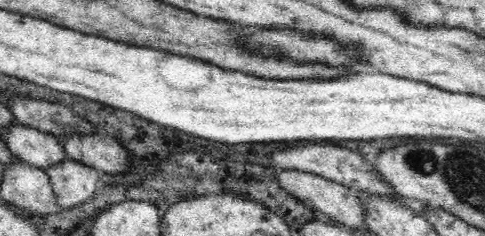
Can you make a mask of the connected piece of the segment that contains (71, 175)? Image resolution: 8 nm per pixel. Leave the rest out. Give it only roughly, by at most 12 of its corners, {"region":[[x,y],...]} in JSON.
{"region":[[63,159],[45,171],[62,207],[91,199],[97,170]]}

